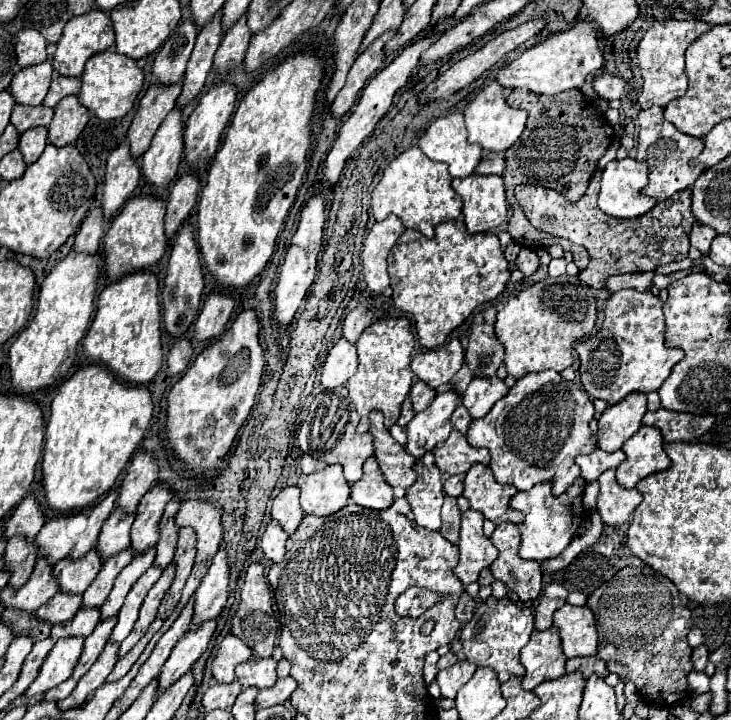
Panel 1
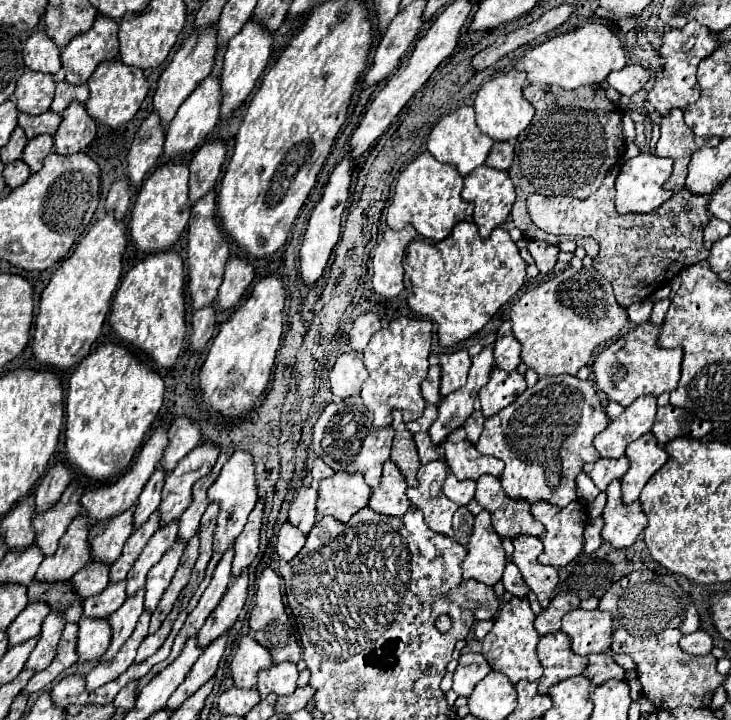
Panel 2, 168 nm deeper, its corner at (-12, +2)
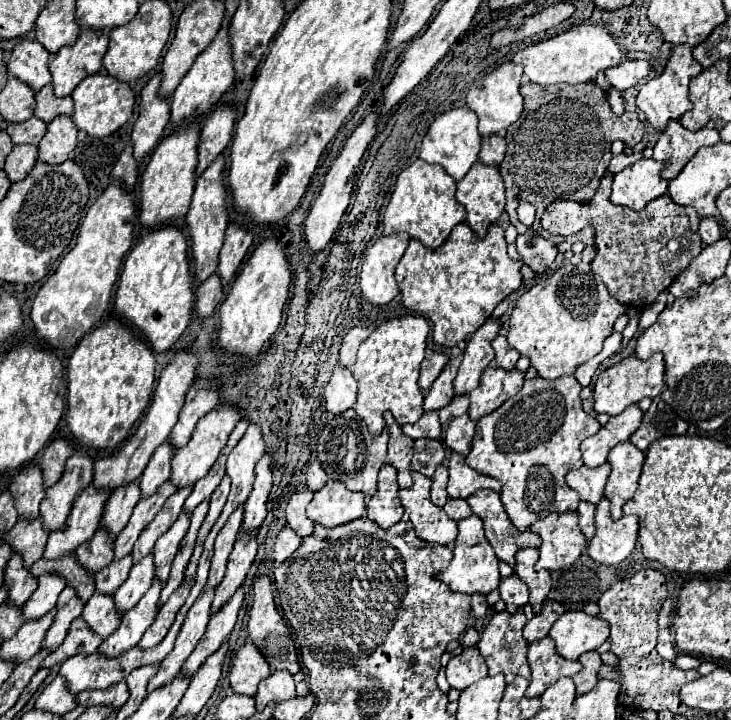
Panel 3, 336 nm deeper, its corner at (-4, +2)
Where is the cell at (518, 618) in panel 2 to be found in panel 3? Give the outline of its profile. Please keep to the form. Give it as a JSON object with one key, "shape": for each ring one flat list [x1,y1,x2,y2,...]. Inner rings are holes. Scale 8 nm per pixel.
{"shape":[[504,610,504,612,496,612,490,618,488,626,482,630,480,642,478,642,478,650,484,656,484,660,488,664,488,672,492,676,502,672,506,676,506,682,512,682,516,674,520,674,524,678,530,678,530,666,528,666,528,660,526,660,528,642,522,636,522,626,524,624,526,624,526,616,524,616,522,610,516,610,514,614]]}

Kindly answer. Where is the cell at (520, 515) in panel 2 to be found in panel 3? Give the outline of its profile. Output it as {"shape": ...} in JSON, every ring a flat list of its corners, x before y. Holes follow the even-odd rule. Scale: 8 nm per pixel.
{"shape":[[480,490,480,492,474,492,466,502,470,504,472,512,478,518,482,518,486,538,492,544,492,548,500,560,514,566,514,554,518,548,524,548,524,546,538,548,540,546,540,536,532,534,530,530,520,532,516,526,510,524,508,516,502,508,498,492]]}

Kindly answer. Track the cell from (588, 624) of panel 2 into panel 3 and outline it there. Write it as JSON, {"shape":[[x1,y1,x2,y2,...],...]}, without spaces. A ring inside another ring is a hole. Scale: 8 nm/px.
{"shape":[[582,610,564,612,550,628,550,638,556,642,560,656,568,660,578,660,580,654,600,648,610,634,606,620,598,616,588,616]]}

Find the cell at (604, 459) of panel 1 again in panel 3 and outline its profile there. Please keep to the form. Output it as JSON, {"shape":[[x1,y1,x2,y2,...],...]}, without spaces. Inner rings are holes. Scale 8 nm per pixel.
{"shape":[[604,462,602,466,596,466,596,468,580,466,572,472,568,472,566,482,570,488,574,488,578,492,580,500,598,504,598,500,604,494,604,486,610,476,610,470,612,470,612,466,608,462]]}

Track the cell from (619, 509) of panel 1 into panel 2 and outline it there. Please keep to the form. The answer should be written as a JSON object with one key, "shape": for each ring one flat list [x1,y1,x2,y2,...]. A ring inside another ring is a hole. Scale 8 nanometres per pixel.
{"shape":[[614,480,614,482,606,488,606,494,608,494,608,502,606,502,606,508,604,508,604,514,602,514,602,518,604,518,602,538,604,538,610,546,614,546,614,548,620,548,620,550,630,548,630,546,636,542,636,538,640,536,640,532,646,528,648,520,646,520,646,516,644,516,644,512,642,512,642,508,640,508,640,502,634,502,634,504,628,504,628,506,622,504,620,480]]}

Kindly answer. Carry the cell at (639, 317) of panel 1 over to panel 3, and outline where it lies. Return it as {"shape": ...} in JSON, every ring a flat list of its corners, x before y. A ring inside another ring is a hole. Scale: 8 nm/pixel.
{"shape":[[660,352,652,354,648,360,640,360,638,356,628,356,620,360,618,364,602,370,594,386,594,410,616,416,624,412,630,404,636,404,646,396,656,398,658,394,662,394,664,390,664,360,662,358,664,356]]}

